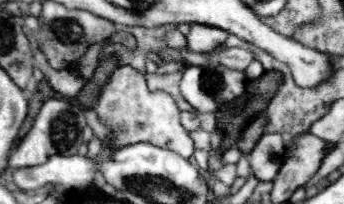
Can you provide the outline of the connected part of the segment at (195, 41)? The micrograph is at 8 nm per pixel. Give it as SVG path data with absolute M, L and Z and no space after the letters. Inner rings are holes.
M191 24L191 32L187 36L187 48L191 52L211 52L217 46L221 46L227 38L225 30L211 28L211 26L201 26L201 24Z

